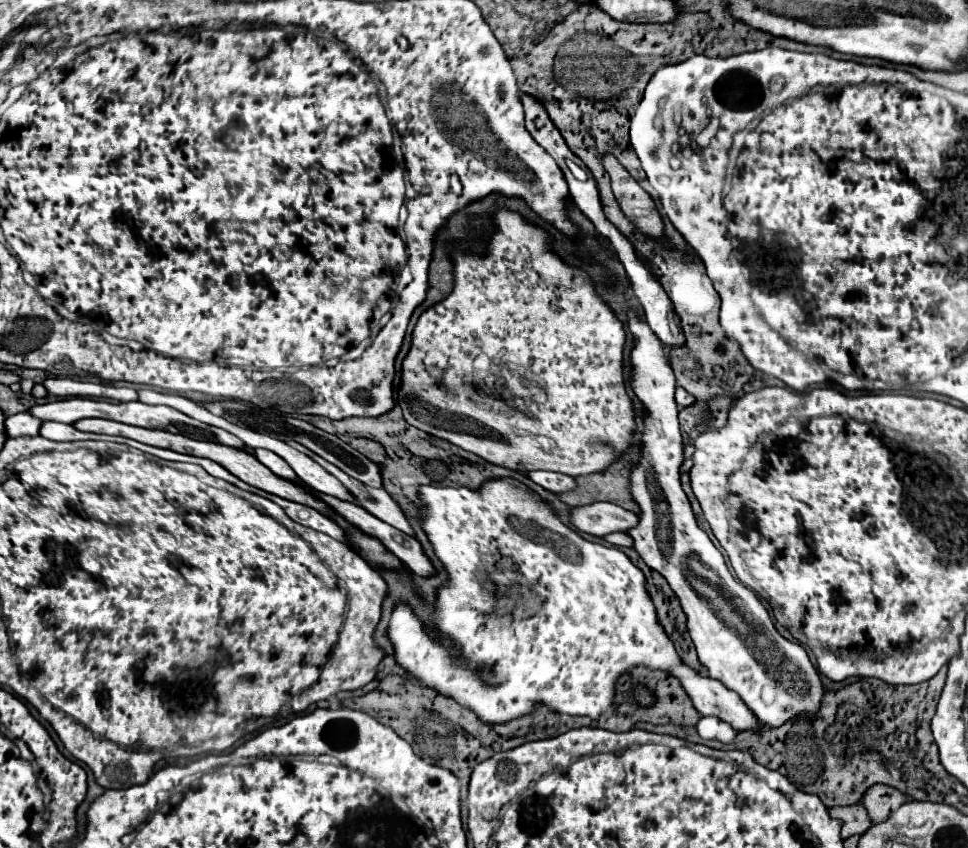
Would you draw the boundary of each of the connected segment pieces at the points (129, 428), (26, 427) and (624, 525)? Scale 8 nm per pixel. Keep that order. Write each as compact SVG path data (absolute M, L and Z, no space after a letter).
M81 419L75 423L75 427L79 431L91 431L91 433L105 433L105 435L123 435L123 437L129 437L129 439L135 439L139 443L145 443L145 445L153 445L153 447L161 447L161 449L173 449L177 453L187 453L187 455L197 455L197 457L207 457L215 463L221 463L229 473L233 473L235 477L239 477L241 481L245 481L247 485L251 487L257 487L265 493L271 493L271 495L277 495L277 497L283 497L287 501L297 501L297 503L303 503L307 507L313 507L315 511L319 511L321 515L329 517L331 521L337 521L337 513L323 501L319 501L311 491L305 491L305 487L301 485L295 485L293 481L285 481L277 475L273 475L263 463L259 463L251 453L245 453L245 451L235 451L227 445L219 445L219 443L209 443L209 441L197 441L197 439L189 439L185 435L173 435L169 431L155 431L155 429L141 429L141 427L133 427L133 425L125 425L125 423L117 423L117 421L105 421L105 419Z
M15 413L11 417L7 417L5 427L7 427L7 435L9 437L19 437L19 435L39 435L41 429L41 419L25 413Z
M591 503L585 507L573 507L569 513L569 523L589 535L603 537L615 531L627 531L637 525L637 515L625 511L615 503Z

